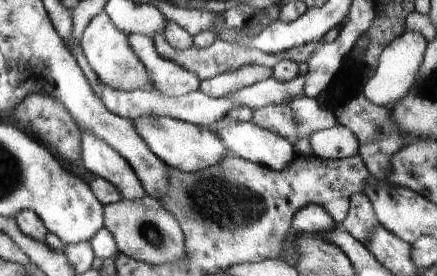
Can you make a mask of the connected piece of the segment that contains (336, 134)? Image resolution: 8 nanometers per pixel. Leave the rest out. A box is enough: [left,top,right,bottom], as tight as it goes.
[310,123,358,159]

